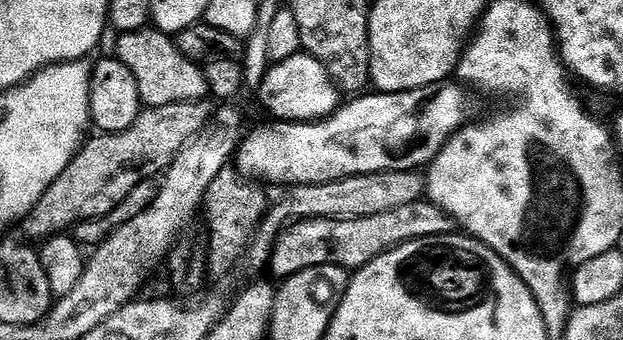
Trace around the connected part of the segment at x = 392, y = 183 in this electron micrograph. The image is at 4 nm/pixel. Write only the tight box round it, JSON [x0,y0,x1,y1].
[246,171,426,268]

